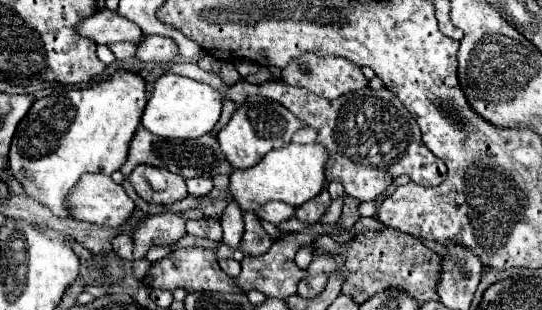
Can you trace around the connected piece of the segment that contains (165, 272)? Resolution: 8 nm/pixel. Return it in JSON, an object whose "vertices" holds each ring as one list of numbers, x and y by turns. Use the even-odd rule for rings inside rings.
{"vertices":[[183,248,183,250,173,250,169,256,157,260,151,264,149,272,145,274,145,282,149,288,161,288,161,290,177,290,183,288,187,292,195,290,209,290,209,292,239,292,243,290,235,284,235,278,227,276,219,264,217,264,217,254,207,248]]}

